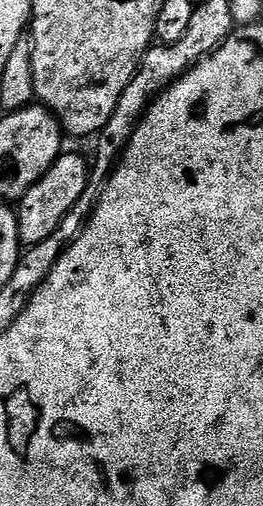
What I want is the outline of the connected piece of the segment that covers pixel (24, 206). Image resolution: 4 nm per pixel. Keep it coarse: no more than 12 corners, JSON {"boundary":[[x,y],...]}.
{"boundary":[[63,153],[18,200],[18,241],[56,233],[89,185],[87,156]]}

